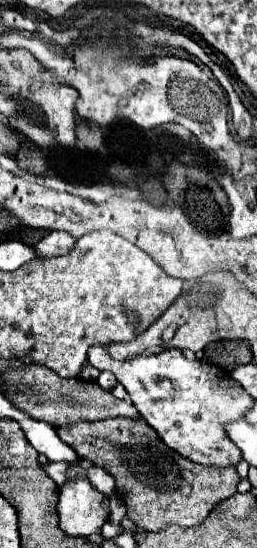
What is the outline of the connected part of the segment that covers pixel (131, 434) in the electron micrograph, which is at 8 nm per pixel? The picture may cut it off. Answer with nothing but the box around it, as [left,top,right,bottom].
[56,418,240,532]

